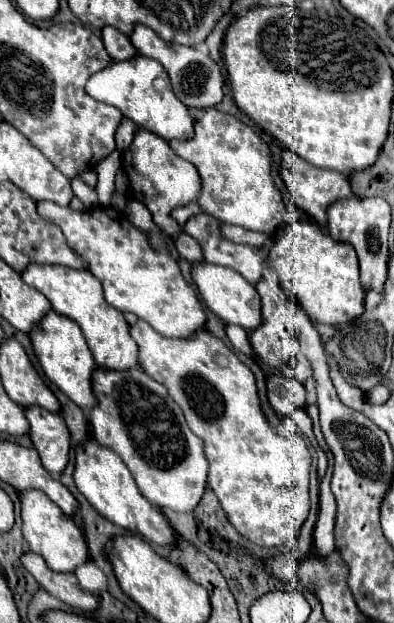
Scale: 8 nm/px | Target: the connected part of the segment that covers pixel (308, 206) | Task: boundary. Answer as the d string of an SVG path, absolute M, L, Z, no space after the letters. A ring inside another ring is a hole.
M282 150L282 162L280 162L280 176L284 178L284 184L290 192L292 202L302 208L304 212L308 212L320 226L326 224L326 208L328 204L332 204L336 198L348 198L352 196L350 190L350 182L348 176L340 174L338 170L324 170L324 168L316 168L310 162L298 158L292 150Z

